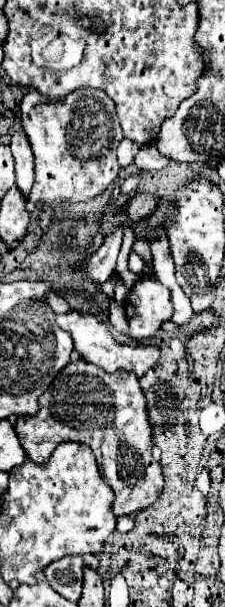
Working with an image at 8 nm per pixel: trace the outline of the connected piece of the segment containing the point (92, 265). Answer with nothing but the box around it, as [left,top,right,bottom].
[75,228,123,282]

